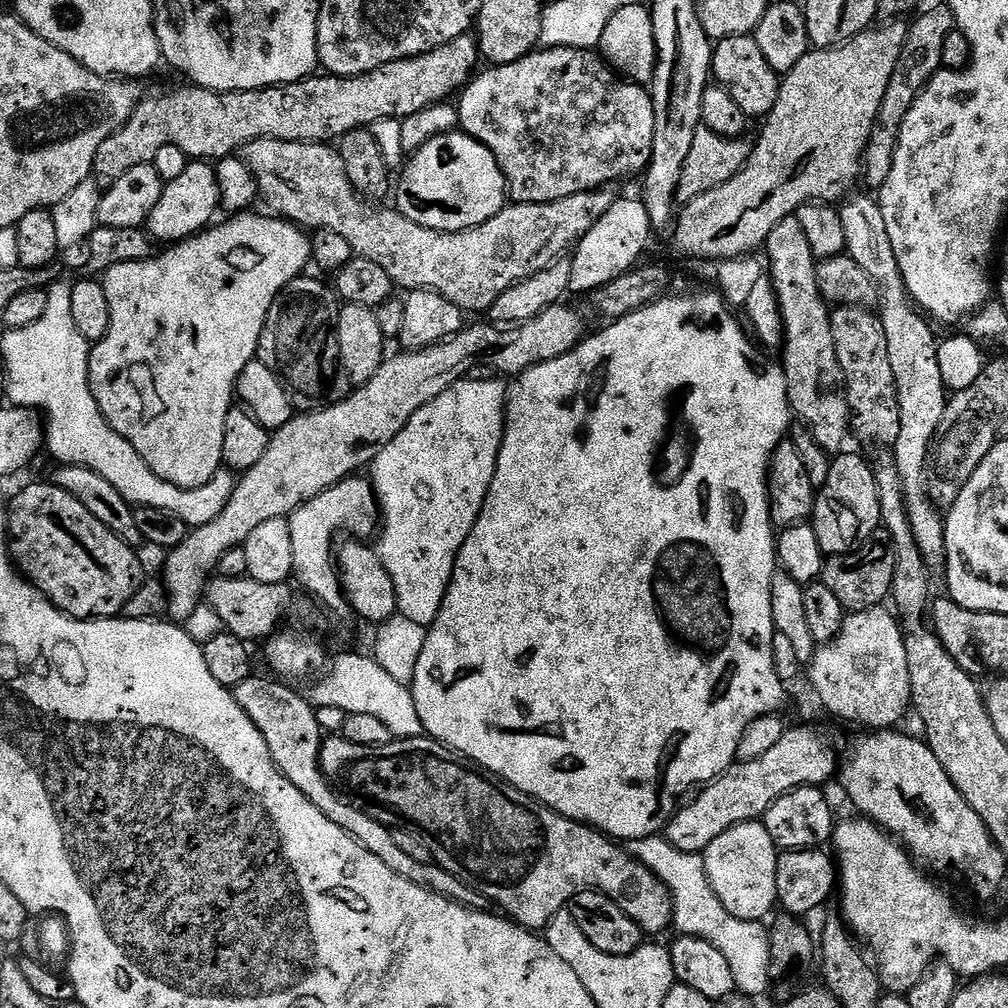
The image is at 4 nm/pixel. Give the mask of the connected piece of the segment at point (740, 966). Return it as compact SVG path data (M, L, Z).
M663 835L629 840L626 848L672 893L672 924L677 928L675 931L681 936L693 936L710 942L710 946L714 946L714 950L719 950L726 957L726 962L730 962L737 989L745 996L759 998L768 988L772 966L768 928L759 920L734 918L734 914L730 914L726 906L718 902L706 878L706 866L701 853L678 850L678 846L671 844Z

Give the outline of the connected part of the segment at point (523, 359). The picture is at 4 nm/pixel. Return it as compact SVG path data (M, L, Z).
M561 302L550 306L542 310L542 314L515 326L497 326L491 322L476 324L473 328L465 326L455 336L441 340L439 344L404 350L408 352L400 352L397 356L389 355L378 374L370 378L370 382L349 391L337 404L319 408L317 412L293 415L292 420L286 422L286 426L271 433L268 449L266 454L262 454L258 466L239 477L235 490L230 494L230 502L222 510L222 514L218 514L218 518L214 518L214 522L208 522L206 526L191 529L185 540L167 553L168 561L164 564L164 576L162 575L167 619L172 622L185 622L194 610L199 608L205 599L210 577L216 572L218 562L222 554L226 554L226 550L241 547L250 538L250 534L254 534L254 530L262 526L262 522L283 520L291 516L306 502L310 502L310 498L359 473L356 472L359 468L367 469L376 455L390 442L394 442L398 434L402 434L402 426L406 426L406 422L410 422L410 418L414 418L414 414L418 414L418 410L422 410L426 402L434 402L434 398L438 398L442 390L465 379L474 366L493 364L500 374L519 374L535 364L550 362L575 348L584 339L586 329L583 318L566 305L567 303Z

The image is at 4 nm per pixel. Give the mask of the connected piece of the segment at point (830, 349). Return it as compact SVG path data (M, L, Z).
M796 215L782 218L782 222L770 230L767 252L766 272L777 294L783 324L782 367L788 387L788 401L795 419L802 422L810 434L814 434L814 442L818 442L826 453L839 454L845 451L847 444L844 443L848 436L850 440L852 411L848 409L844 375L834 350L830 308L818 290L818 261L810 250L810 242Z

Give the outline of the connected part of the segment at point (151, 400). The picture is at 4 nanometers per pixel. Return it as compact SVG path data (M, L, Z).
M236 214L225 224L217 223L209 226L195 236L181 240L164 250L164 253L153 255L146 260L138 262L122 262L118 266L108 269L103 273L102 285L105 292L106 302L109 310L108 333L91 345L88 353L88 381L92 387L92 393L96 399L96 405L100 408L100 413L106 418L108 425L166 482L174 482L174 486L179 488L197 488L206 486L214 474L221 471L224 459L222 458L222 429L226 426L226 414L234 407L234 397L236 395L236 383L246 370L246 366L257 355L260 346L260 335L264 329L264 323L268 317L270 306L278 298L278 294L289 284L297 279L300 272L307 264L310 264L310 252L304 248L268 248L268 236L264 232L252 232L251 215Z

